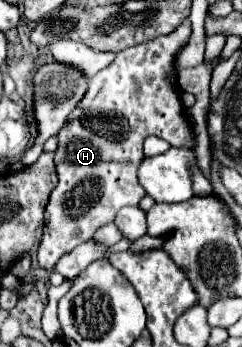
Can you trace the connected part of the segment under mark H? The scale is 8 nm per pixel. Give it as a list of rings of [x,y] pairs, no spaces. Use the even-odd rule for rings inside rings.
[[[190,22],[180,24],[172,34],[154,38],[150,42],[136,44],[132,48],[126,48],[116,54],[116,60],[100,70],[92,80],[84,94],[84,98],[78,102],[78,106],[68,116],[68,122],[58,132],[58,150],[54,156],[56,172],[58,172],[58,184],[52,190],[50,202],[46,206],[44,214],[44,236],[38,246],[38,266],[42,270],[52,272],[56,262],[76,248],[78,244],[92,240],[96,230],[108,222],[114,222],[116,214],[124,206],[138,206],[138,202],[144,198],[146,190],[138,182],[138,166],[144,160],[142,144],[148,136],[164,138],[170,146],[178,148],[192,148],[196,146],[196,132],[194,124],[190,122],[190,116],[180,100],[178,84],[170,82],[168,76],[174,68],[174,60],[182,44],[190,38]]]

